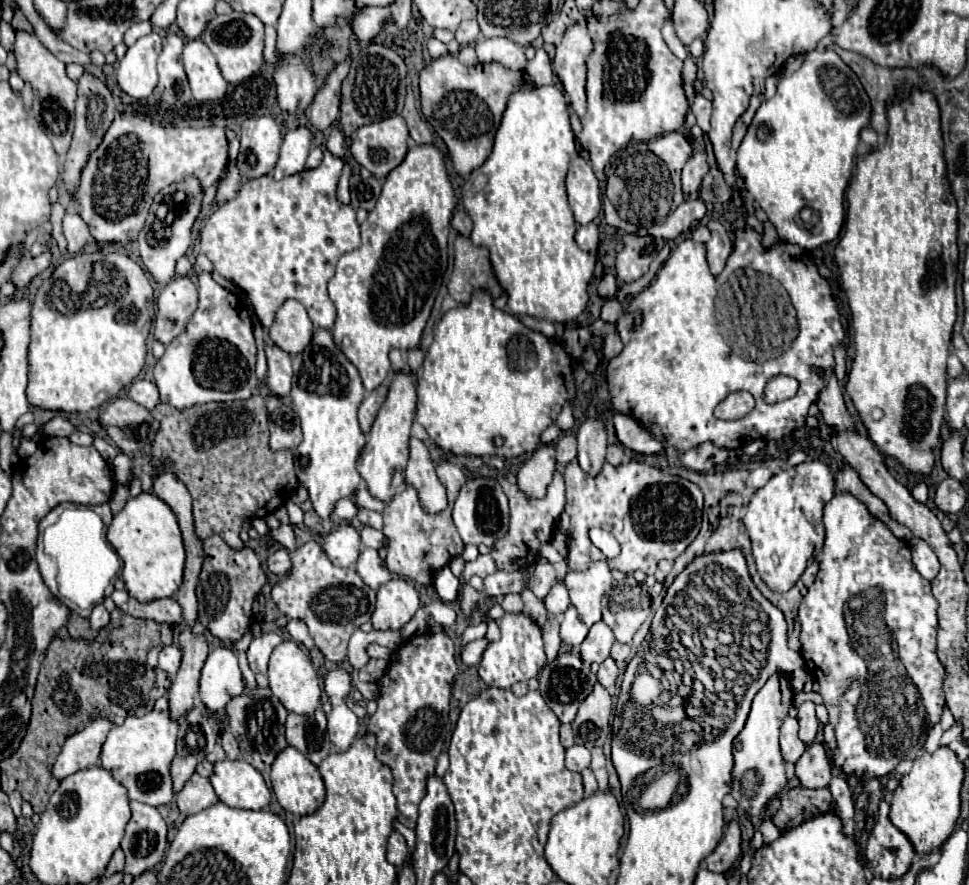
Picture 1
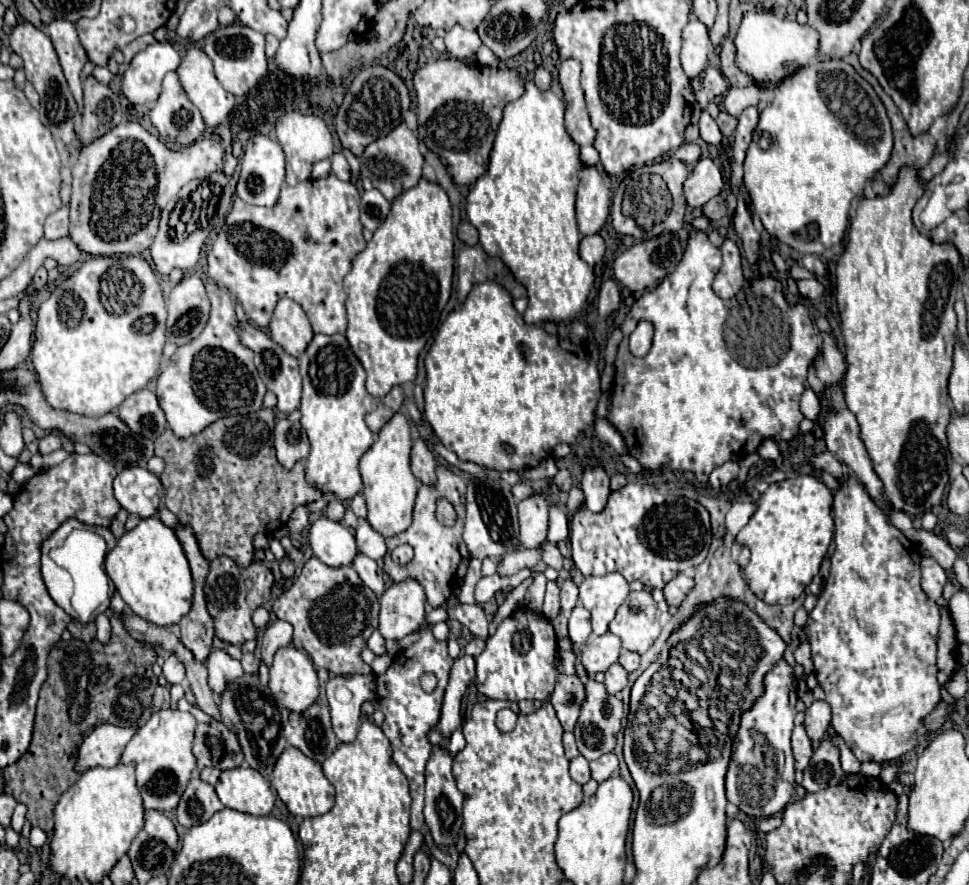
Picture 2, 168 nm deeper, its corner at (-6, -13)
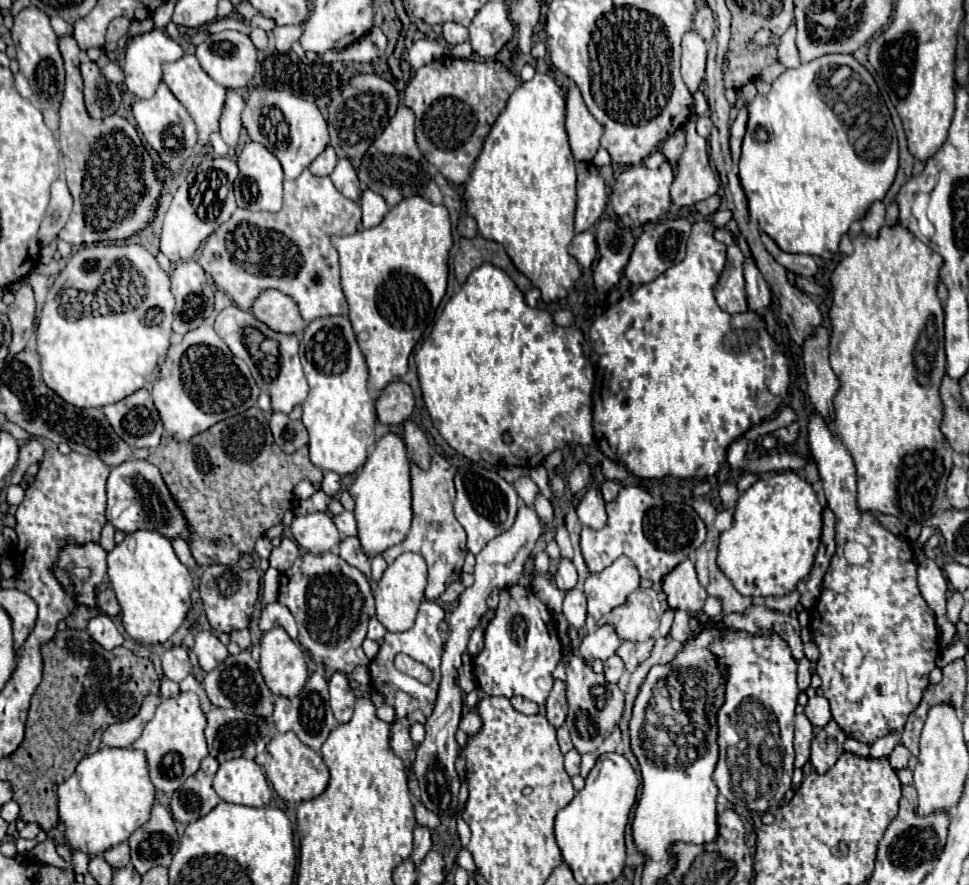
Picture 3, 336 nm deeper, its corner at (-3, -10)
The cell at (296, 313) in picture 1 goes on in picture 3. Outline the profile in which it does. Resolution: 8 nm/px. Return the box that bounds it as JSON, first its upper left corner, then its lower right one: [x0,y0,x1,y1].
[253,290,307,336]

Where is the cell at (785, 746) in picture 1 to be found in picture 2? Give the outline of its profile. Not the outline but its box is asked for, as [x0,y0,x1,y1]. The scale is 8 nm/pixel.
[792,725,812,771]

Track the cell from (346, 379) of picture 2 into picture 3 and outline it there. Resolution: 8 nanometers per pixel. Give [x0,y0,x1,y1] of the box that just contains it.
[299,318,375,474]

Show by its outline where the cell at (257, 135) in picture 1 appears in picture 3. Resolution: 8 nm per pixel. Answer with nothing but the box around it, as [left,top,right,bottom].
[233,140,283,212]

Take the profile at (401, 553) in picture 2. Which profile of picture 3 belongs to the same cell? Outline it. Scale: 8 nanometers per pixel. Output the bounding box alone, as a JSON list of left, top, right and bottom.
[375,552,427,632]

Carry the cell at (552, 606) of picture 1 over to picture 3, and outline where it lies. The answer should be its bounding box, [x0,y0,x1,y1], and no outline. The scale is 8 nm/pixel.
[555,558,577,592]

